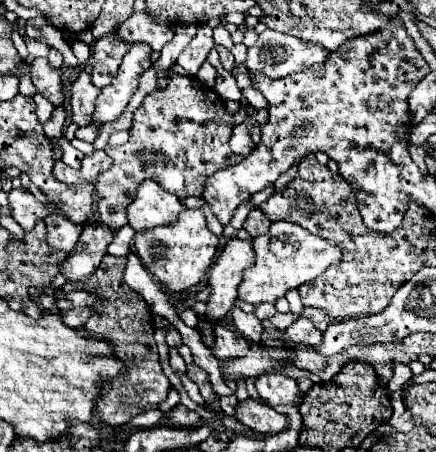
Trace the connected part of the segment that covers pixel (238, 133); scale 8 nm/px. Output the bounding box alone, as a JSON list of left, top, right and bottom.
[231,122,253,152]

